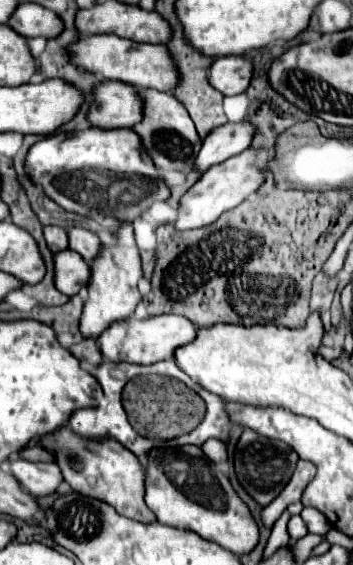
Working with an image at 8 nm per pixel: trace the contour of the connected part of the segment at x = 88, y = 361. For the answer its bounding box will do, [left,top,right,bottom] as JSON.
[69,338,101,372]

